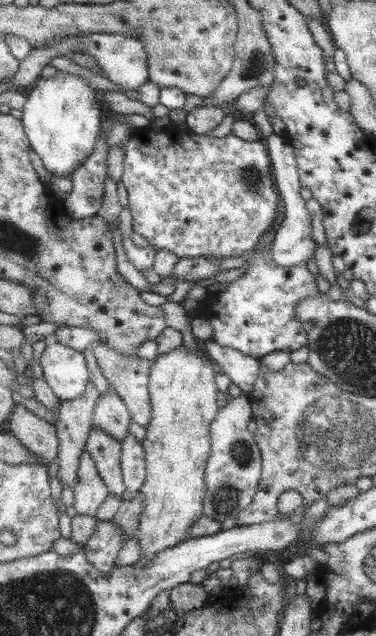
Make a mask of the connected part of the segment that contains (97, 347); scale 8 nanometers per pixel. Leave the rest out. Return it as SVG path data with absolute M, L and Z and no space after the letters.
M100 341L91 346L105 378L126 402L130 420L140 428L147 427L151 421L150 416L152 416L152 405L147 385L148 366L155 359L149 361L130 358L119 354Z

